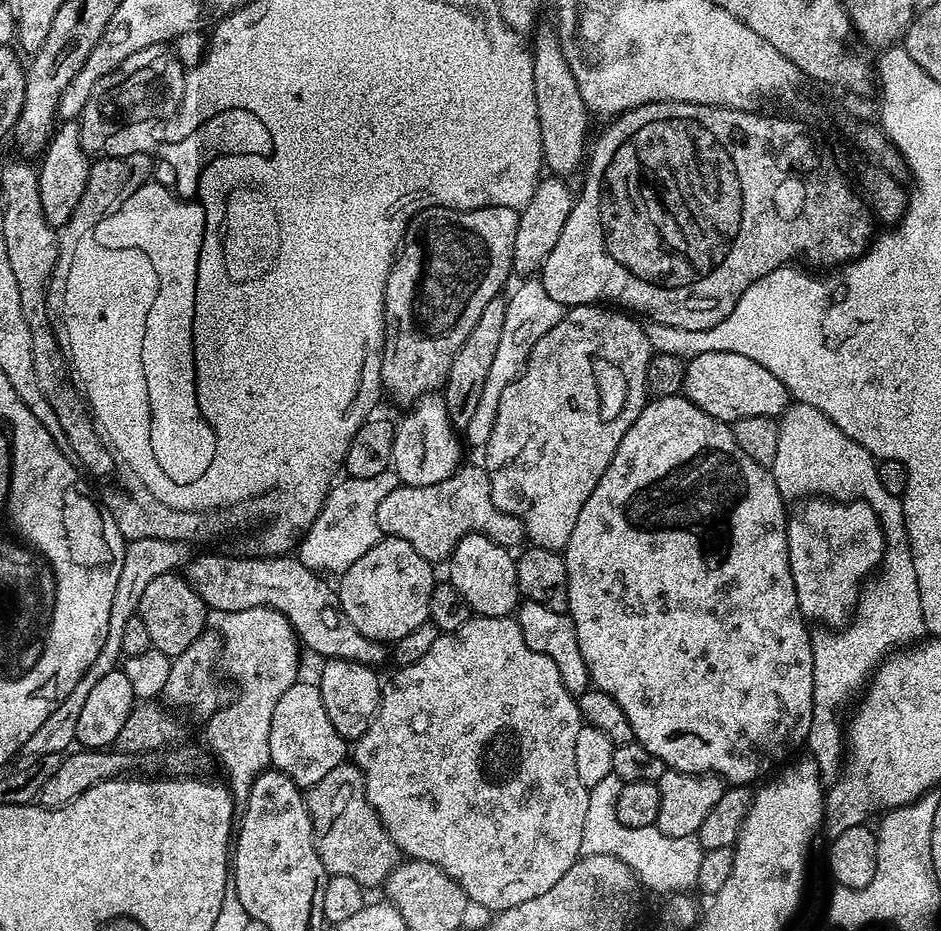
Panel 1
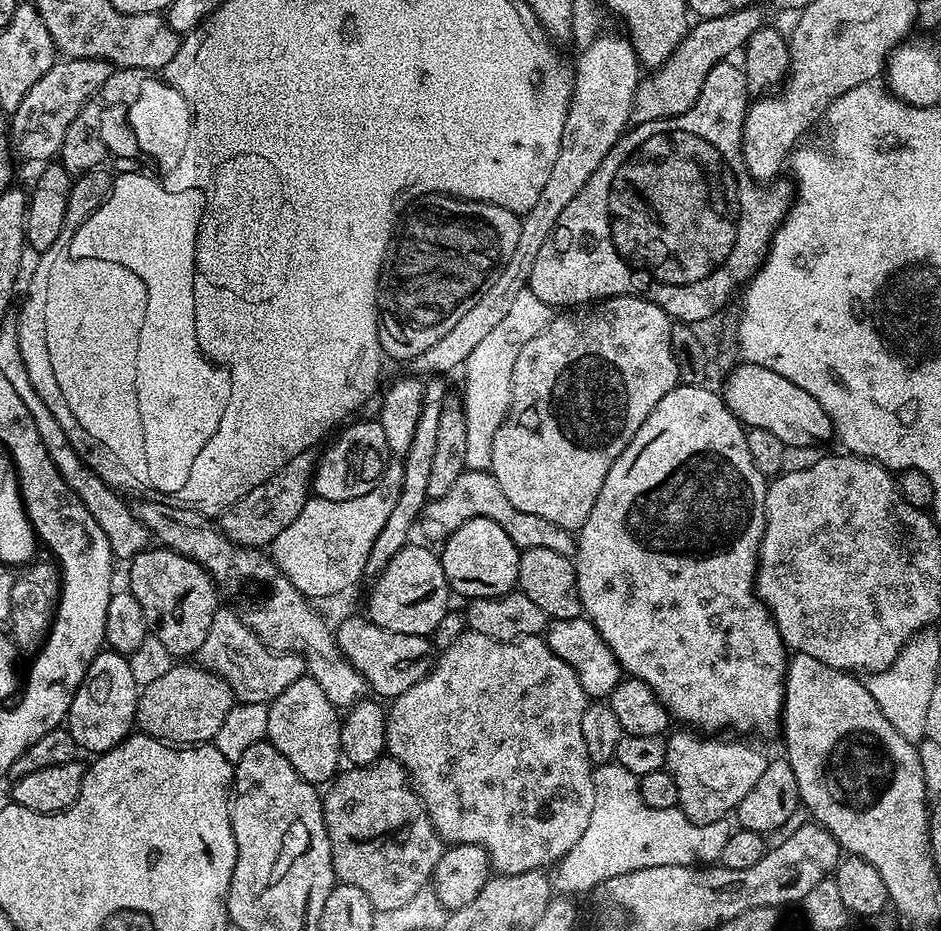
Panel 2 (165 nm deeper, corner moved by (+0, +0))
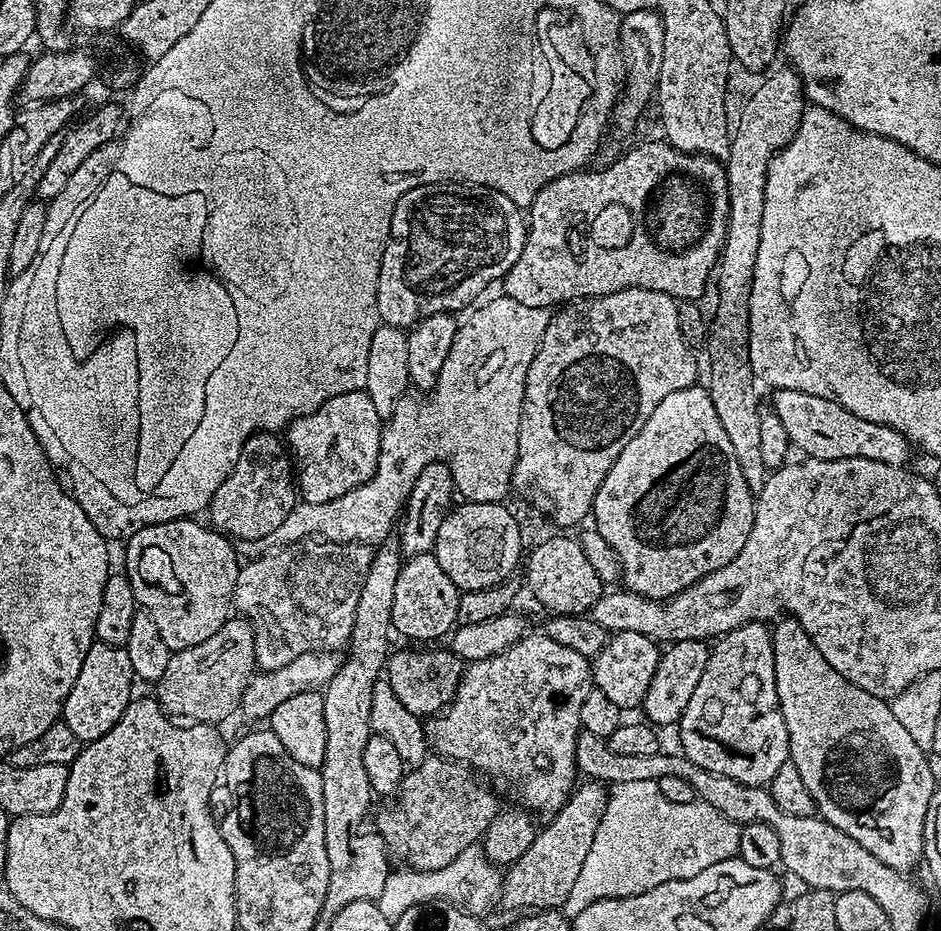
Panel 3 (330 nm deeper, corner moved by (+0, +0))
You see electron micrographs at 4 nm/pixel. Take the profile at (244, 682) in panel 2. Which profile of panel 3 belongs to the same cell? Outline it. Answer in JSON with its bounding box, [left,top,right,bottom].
[232,538,373,672]

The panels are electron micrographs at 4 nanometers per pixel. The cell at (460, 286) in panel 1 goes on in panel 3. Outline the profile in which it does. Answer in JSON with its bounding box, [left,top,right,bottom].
[376,184,526,329]

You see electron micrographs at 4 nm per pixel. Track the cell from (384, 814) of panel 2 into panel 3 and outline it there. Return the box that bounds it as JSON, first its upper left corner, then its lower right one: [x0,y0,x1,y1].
[383,754,502,871]

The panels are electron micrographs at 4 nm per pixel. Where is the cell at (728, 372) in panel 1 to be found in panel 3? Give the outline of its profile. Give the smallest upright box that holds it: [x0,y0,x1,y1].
[770,389,913,466]

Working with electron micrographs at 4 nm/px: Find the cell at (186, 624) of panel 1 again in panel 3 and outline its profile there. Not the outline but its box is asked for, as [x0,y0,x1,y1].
[123,518,241,652]

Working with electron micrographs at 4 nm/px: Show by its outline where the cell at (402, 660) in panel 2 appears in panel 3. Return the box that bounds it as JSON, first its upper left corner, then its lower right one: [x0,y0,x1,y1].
[386,648,466,718]

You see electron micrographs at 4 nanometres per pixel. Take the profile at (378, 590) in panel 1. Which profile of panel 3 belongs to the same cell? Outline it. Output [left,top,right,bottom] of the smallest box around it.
[392,552,460,640]

